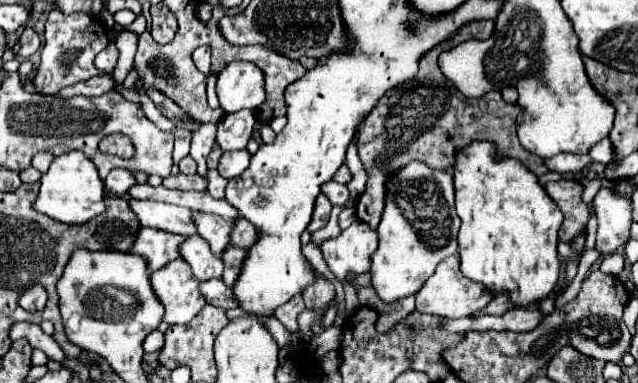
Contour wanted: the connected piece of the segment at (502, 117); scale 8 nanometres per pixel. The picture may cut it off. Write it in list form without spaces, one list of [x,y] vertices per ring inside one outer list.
[[[481,19],[459,27],[453,37],[427,51],[419,59],[417,75],[411,81],[405,81],[403,85],[391,89],[391,93],[383,95],[377,101],[377,107],[361,123],[357,149],[369,179],[363,195],[357,199],[355,211],[357,217],[365,221],[371,229],[377,229],[381,221],[381,213],[385,207],[385,183],[391,173],[399,171],[403,165],[411,161],[421,161],[427,163],[431,169],[445,171],[455,163],[455,151],[467,147],[473,141],[491,141],[499,157],[511,157],[521,161],[537,177],[547,173],[543,159],[523,149],[517,139],[517,131],[515,131],[515,119],[519,115],[517,105],[505,103],[499,91],[489,91],[479,99],[467,99],[439,71],[437,57],[443,51],[467,39],[487,39],[491,33],[493,33],[491,19]]]

